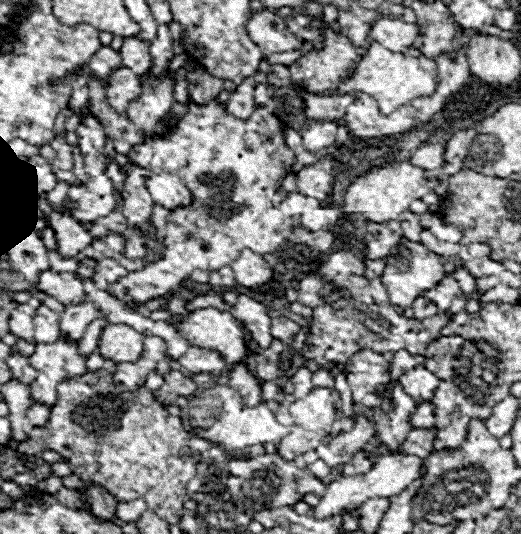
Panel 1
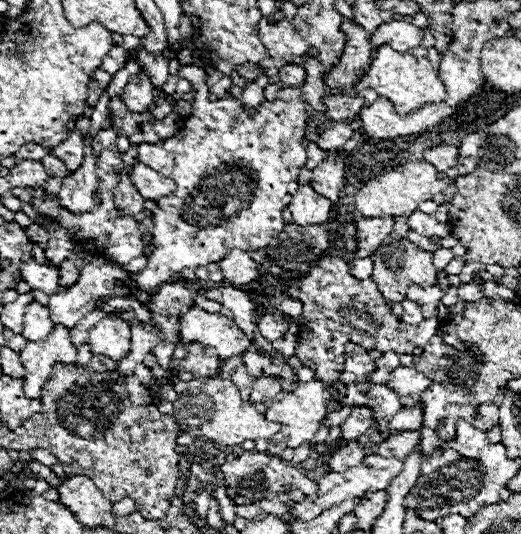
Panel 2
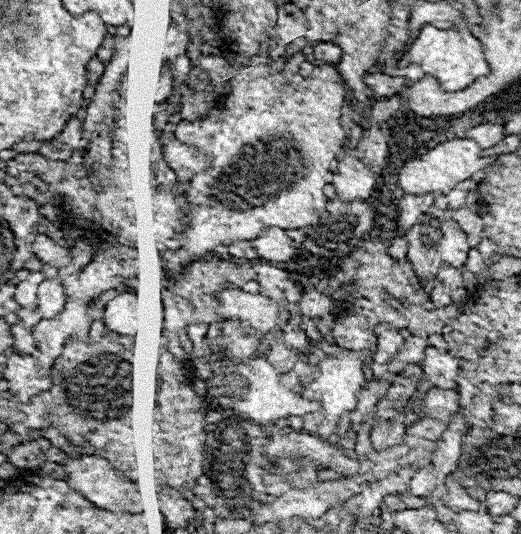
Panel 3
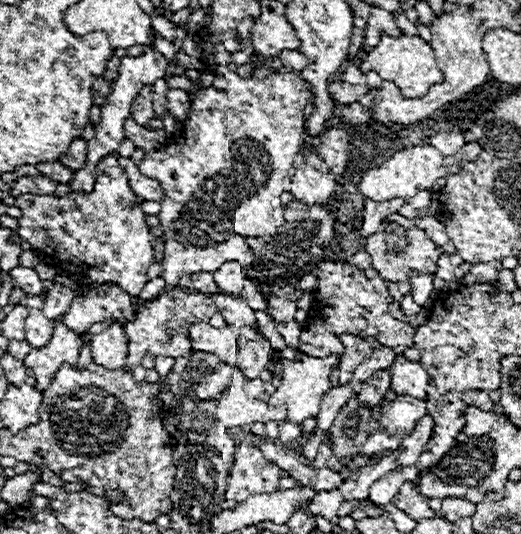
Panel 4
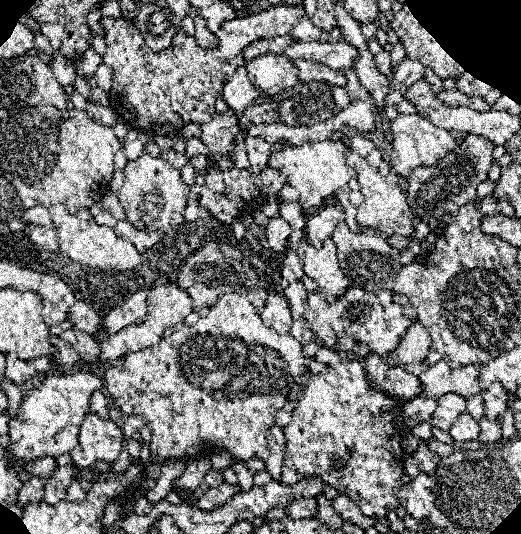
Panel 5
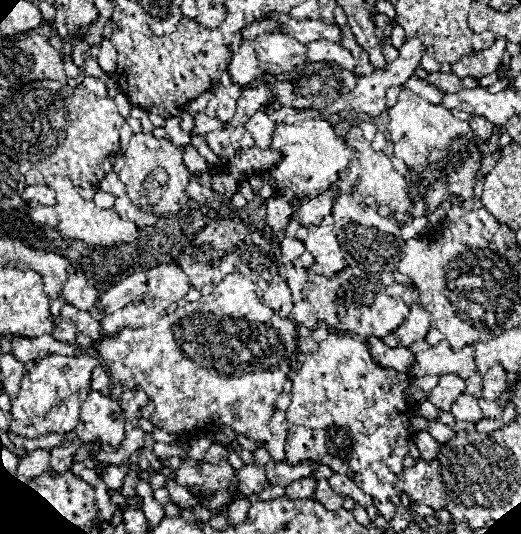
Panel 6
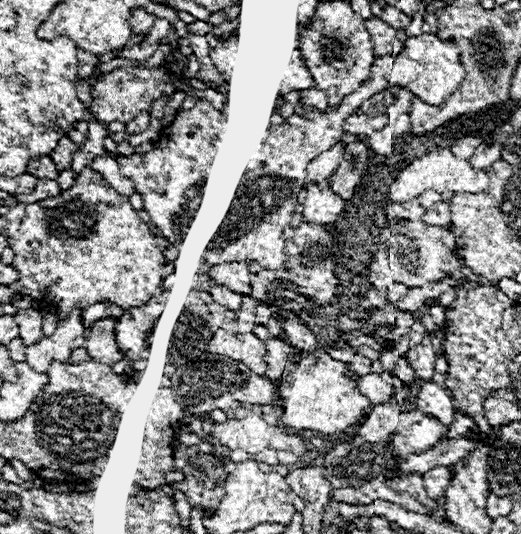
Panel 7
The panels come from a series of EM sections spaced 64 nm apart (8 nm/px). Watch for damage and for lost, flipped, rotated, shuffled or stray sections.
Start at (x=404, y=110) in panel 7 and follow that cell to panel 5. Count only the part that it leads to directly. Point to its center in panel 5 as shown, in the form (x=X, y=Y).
(x=84, y=316)

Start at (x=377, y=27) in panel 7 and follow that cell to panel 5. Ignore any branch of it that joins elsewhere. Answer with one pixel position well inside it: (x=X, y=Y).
(x=16, y=392)

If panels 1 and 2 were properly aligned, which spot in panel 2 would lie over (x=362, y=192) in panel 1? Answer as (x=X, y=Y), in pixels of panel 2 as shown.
(x=373, y=194)

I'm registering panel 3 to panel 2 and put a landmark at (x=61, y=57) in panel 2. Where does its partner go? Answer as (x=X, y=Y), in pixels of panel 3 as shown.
(x=58, y=48)

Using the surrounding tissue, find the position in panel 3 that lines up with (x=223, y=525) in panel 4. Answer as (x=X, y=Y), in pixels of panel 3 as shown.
(x=254, y=517)

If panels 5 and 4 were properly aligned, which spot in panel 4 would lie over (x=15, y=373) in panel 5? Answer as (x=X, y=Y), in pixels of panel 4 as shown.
(x=376, y=24)

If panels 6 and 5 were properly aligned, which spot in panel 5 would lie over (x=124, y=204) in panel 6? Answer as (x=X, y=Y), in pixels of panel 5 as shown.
(x=122, y=226)

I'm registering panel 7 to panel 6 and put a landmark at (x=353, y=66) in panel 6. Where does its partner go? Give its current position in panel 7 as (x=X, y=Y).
(x=348, y=494)

